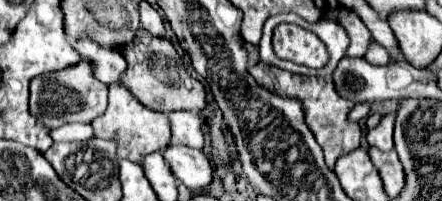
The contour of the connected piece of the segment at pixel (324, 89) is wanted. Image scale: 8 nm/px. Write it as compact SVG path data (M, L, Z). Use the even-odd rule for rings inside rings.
M257 63L255 67L249 69L249 73L253 75L253 79L259 85L265 85L265 89L269 89L271 93L281 93L281 97L297 97L301 101L301 105L305 109L305 123L309 125L317 143L321 145L321 149L325 153L325 163L327 163L329 169L333 169L335 161L341 155L351 153L353 149L359 147L361 125L359 123L349 123L349 119L347 119L349 107L353 107L353 103L339 97L333 83L327 83L327 81L317 79L317 77L305 77L305 75L281 71L277 67L271 67L271 65L265 65L265 63Z

